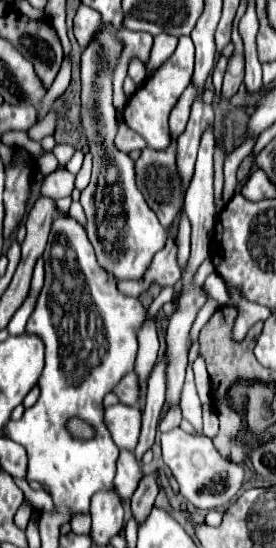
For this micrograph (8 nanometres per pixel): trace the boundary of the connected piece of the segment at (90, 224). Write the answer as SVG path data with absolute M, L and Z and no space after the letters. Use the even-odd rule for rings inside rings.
M104 24L104 30L82 54L82 126L94 156L94 168L90 184L82 190L80 204L86 214L86 234L96 250L98 264L116 280L142 280L150 260L166 242L166 228L162 228L136 188L134 160L114 148L116 110L112 106L112 70L120 50L122 44L114 40L112 26ZM108 180L114 180L114 184Z

